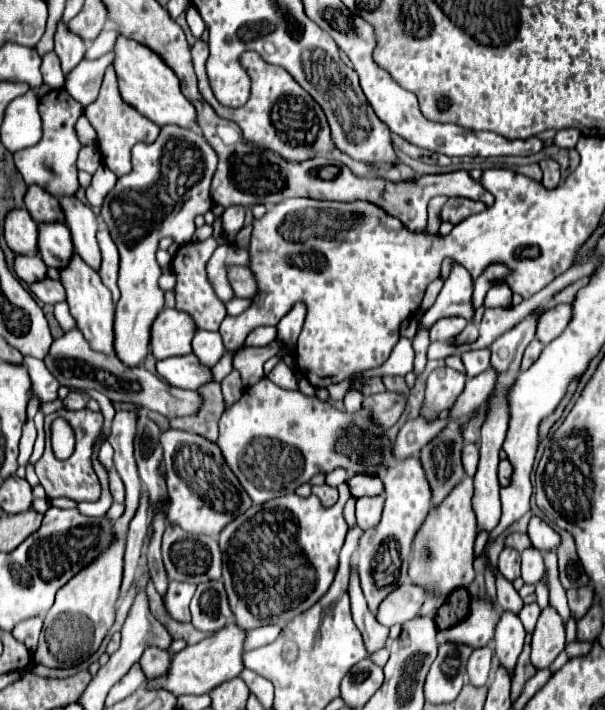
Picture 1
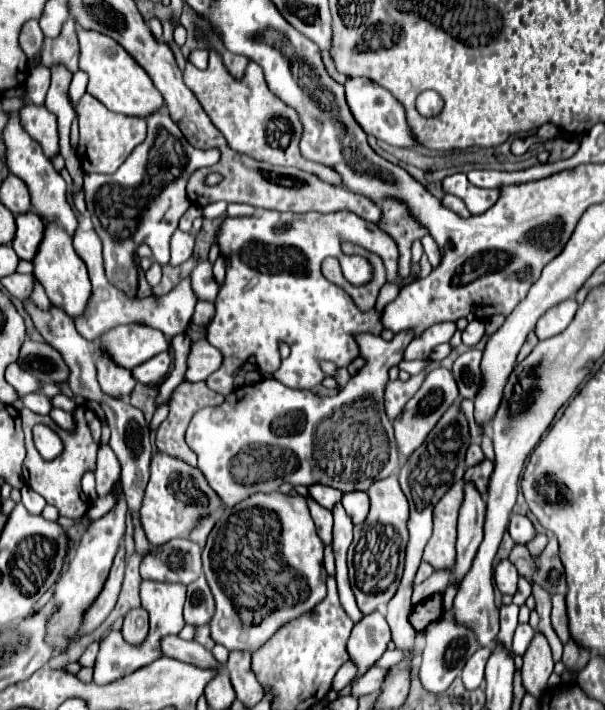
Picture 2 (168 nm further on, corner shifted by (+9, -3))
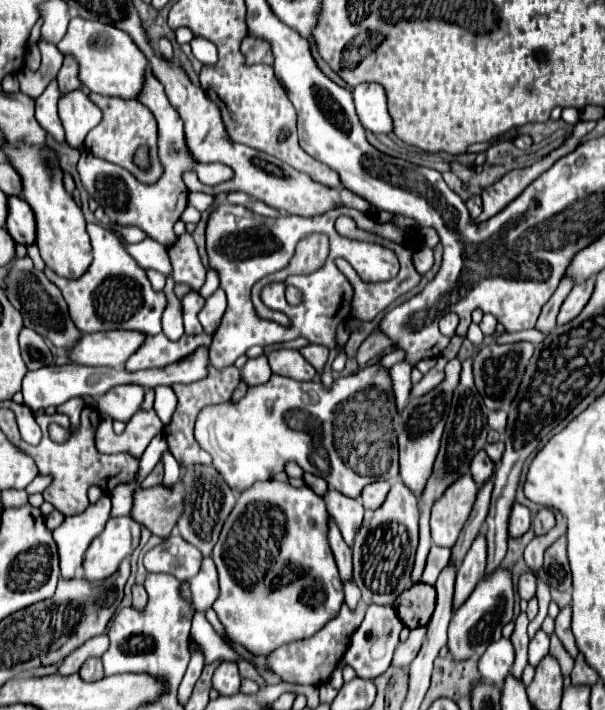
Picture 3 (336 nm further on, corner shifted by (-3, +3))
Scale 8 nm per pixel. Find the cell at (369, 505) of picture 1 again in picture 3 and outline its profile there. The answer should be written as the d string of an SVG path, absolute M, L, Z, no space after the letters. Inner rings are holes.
M374 482L368 484L368 488L364 488L364 492L360 494L360 500L364 504L366 510L376 510L382 506L386 494L390 490L390 482Z

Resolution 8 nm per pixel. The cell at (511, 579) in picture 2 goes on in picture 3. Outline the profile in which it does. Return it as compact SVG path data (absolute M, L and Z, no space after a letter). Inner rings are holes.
M522 572L518 578L518 594L524 600L530 600L536 594L536 576L532 572Z

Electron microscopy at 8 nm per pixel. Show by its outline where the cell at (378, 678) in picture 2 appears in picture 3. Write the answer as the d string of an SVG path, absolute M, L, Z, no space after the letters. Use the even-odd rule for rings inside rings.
M416 628L416 630L410 630L410 636L406 642L402 642L396 652L394 652L394 658L392 658L392 666L396 668L404 668L404 666L410 666L410 662L416 658L422 642L424 642L424 636L426 636L426 628Z

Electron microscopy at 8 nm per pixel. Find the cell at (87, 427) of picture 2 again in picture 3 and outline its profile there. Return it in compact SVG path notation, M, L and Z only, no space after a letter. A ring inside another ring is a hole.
M86 406L82 410L82 424L78 428L78 432L74 432L74 436L66 442L66 444L54 444L48 436L48 424L56 422L62 426L62 420L66 420L64 414L38 414L36 416L38 426L42 428L42 442L38 446L26 446L22 444L20 450L28 452L32 456L32 460L36 462L40 476L52 476L50 486L42 492L44 500L54 504L56 510L60 510L64 516L74 516L74 514L82 514L88 508L88 488L92 484L98 484L104 492L112 490L114 486L118 486L120 482L128 482L134 478L136 470L138 470L138 460L132 458L128 453L120 453L115 455L100 454L96 450L96 424L100 424L100 414L96 408Z

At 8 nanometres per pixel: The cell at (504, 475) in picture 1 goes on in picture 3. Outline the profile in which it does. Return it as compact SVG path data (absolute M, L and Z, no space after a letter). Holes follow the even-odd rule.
M480 450L474 458L472 458L472 464L470 464L470 472L476 480L476 484L484 484L484 480L492 478L494 476L494 462L488 458L488 454L484 450Z

